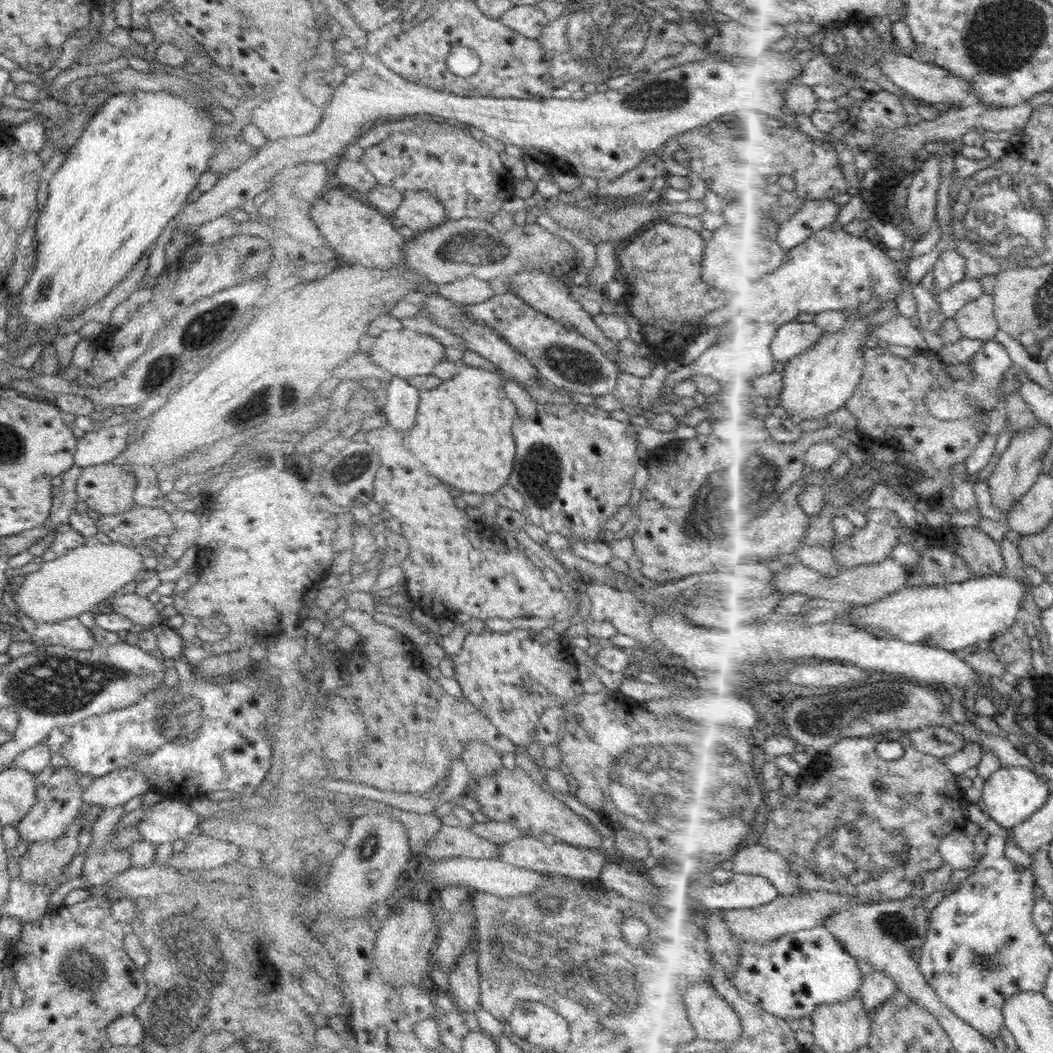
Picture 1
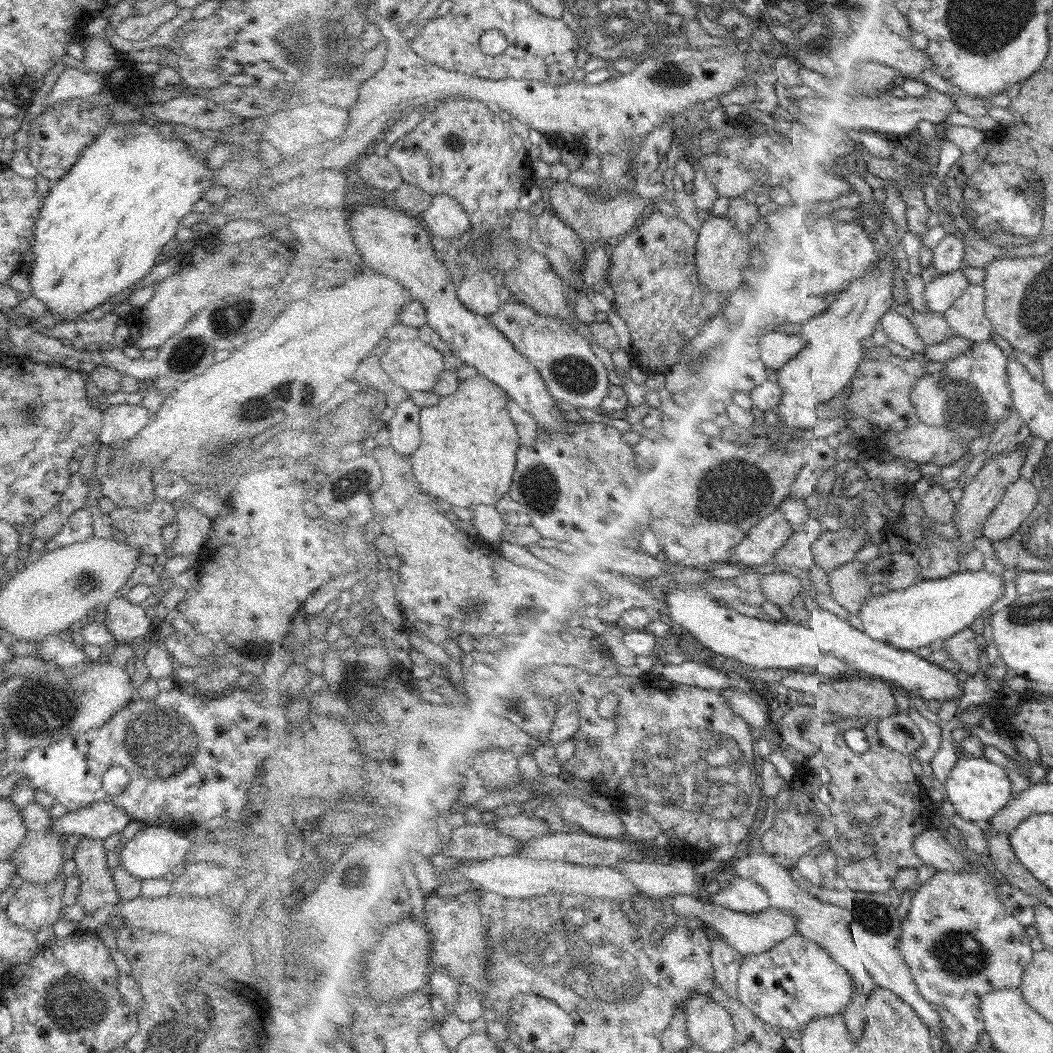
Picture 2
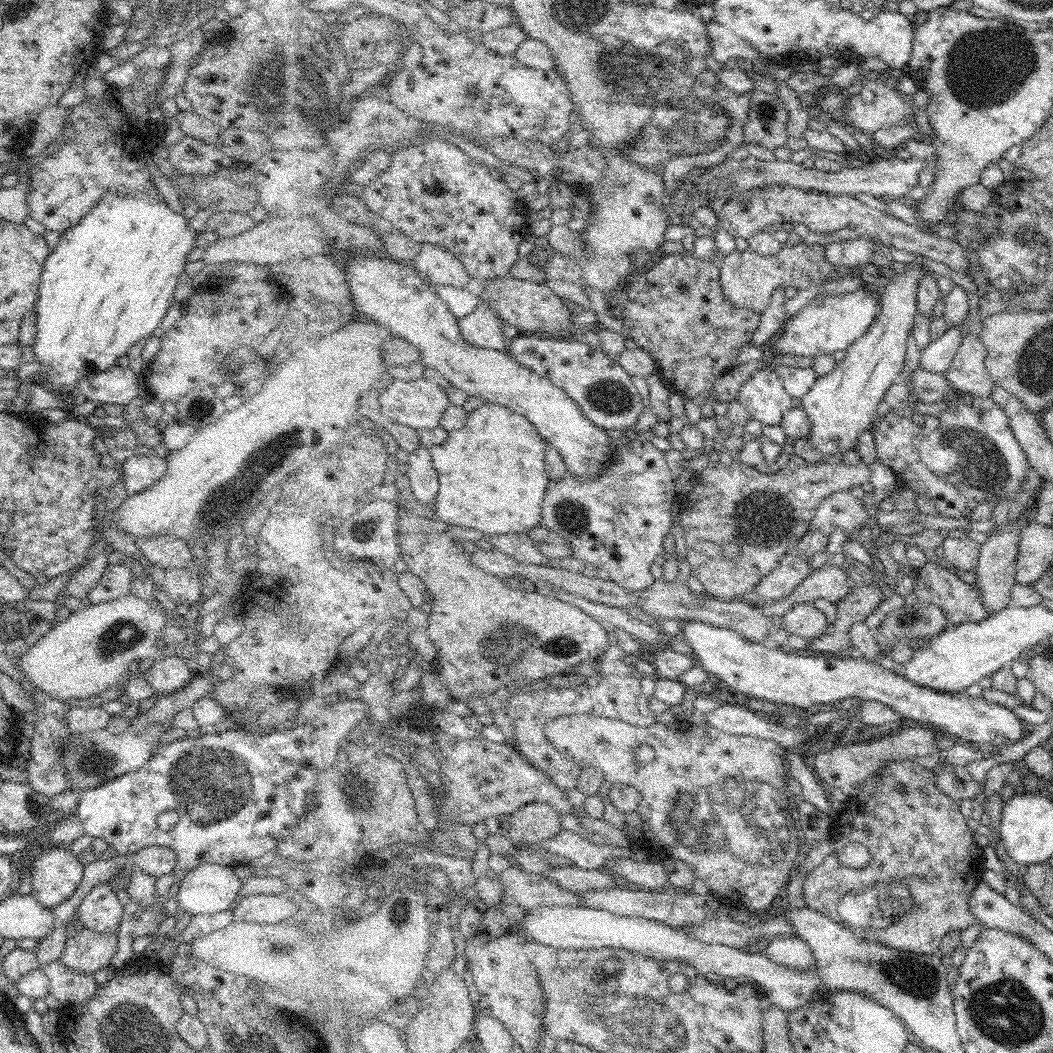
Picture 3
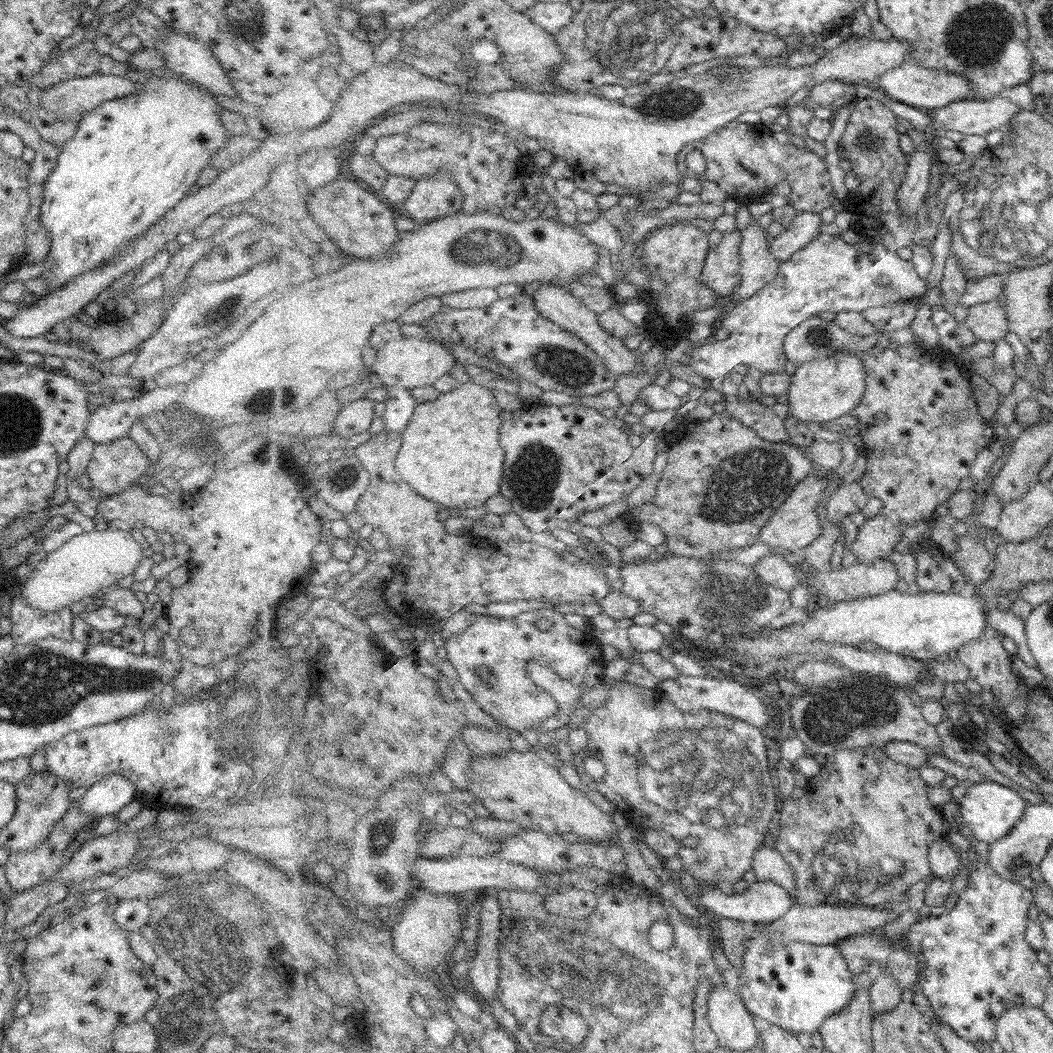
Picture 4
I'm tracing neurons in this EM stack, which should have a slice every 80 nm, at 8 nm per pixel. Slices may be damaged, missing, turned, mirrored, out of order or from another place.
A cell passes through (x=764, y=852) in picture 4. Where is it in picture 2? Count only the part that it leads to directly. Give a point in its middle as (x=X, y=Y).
(x=868, y=924)

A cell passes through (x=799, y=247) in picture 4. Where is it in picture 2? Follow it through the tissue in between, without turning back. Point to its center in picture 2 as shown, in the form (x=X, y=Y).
(x=820, y=186)

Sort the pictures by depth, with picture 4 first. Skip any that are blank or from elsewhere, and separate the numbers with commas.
4, 1, 2, 3

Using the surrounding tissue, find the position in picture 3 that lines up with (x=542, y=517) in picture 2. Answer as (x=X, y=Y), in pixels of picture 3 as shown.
(x=577, y=545)

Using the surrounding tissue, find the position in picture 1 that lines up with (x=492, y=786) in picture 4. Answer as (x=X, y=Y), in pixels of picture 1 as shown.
(x=481, y=791)

